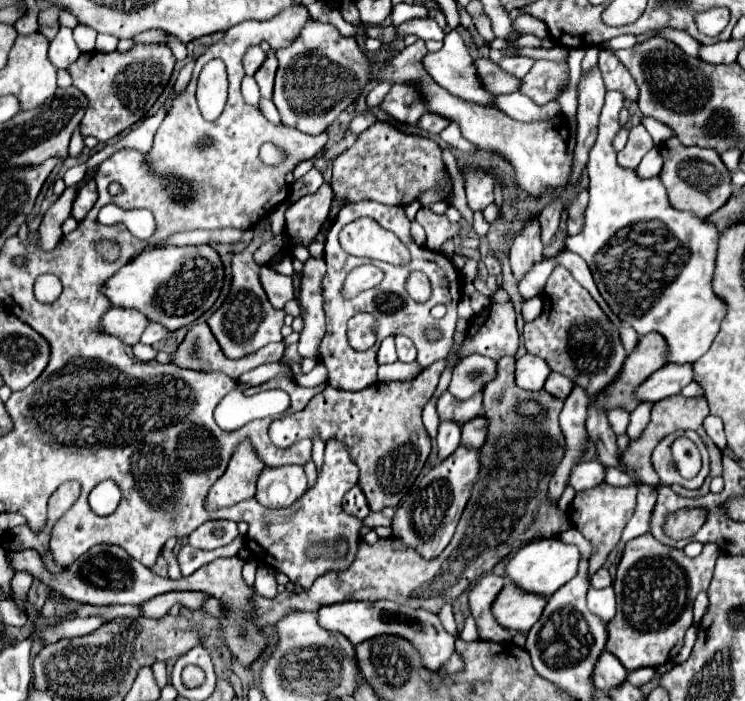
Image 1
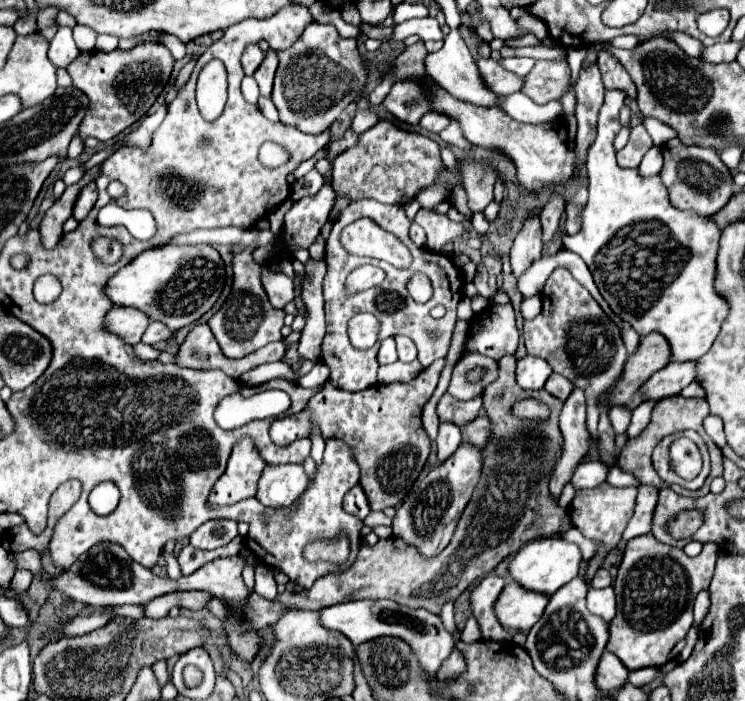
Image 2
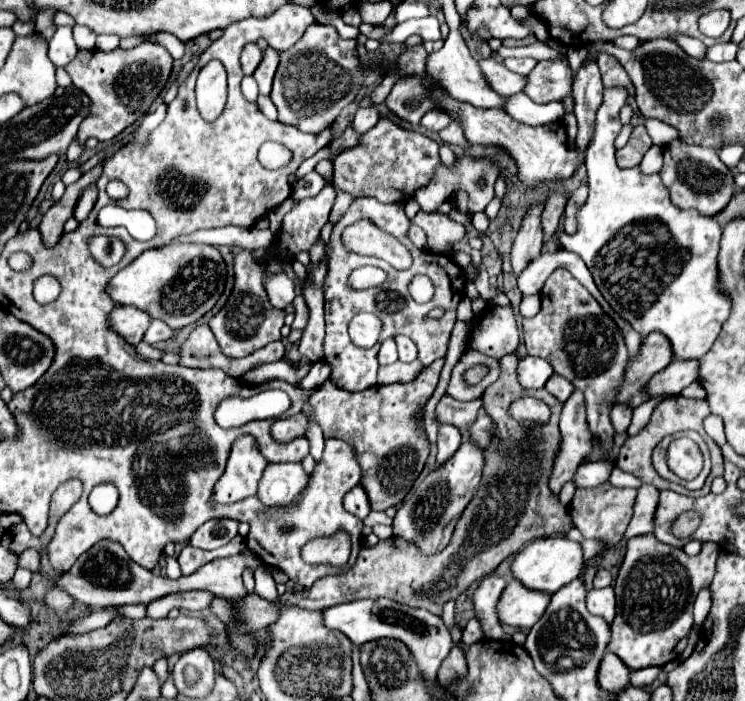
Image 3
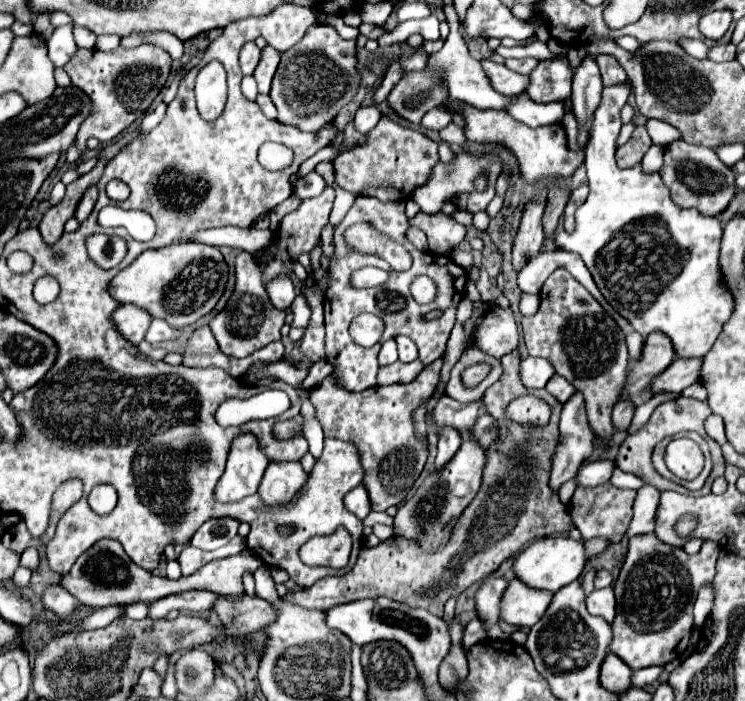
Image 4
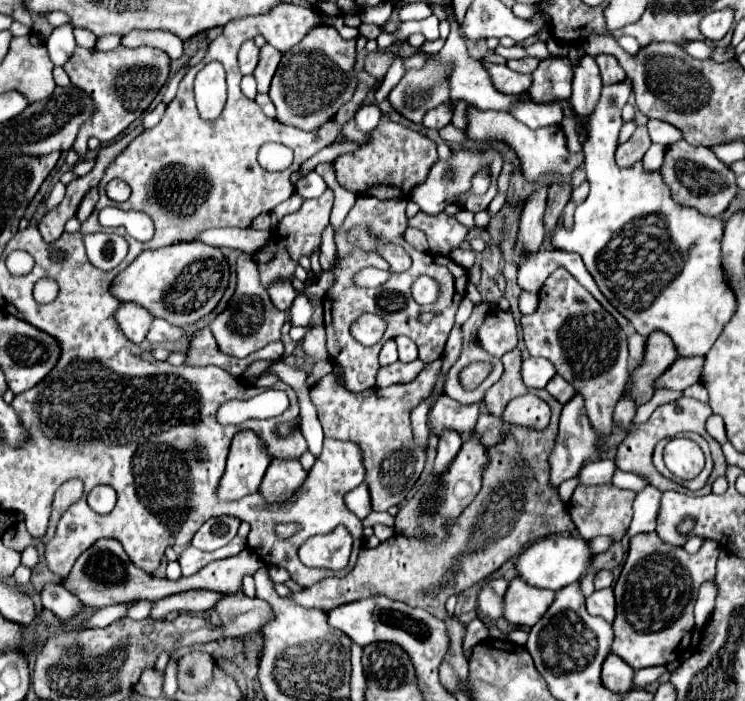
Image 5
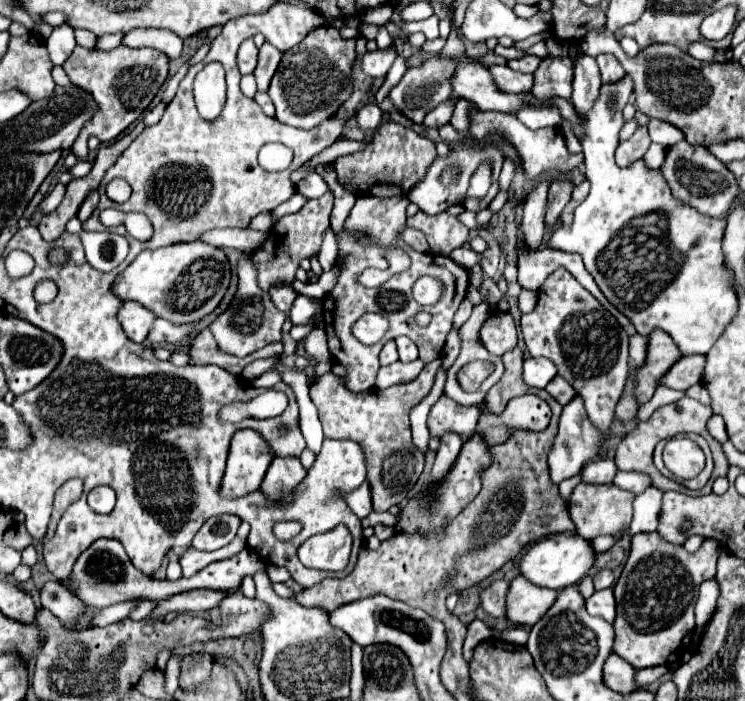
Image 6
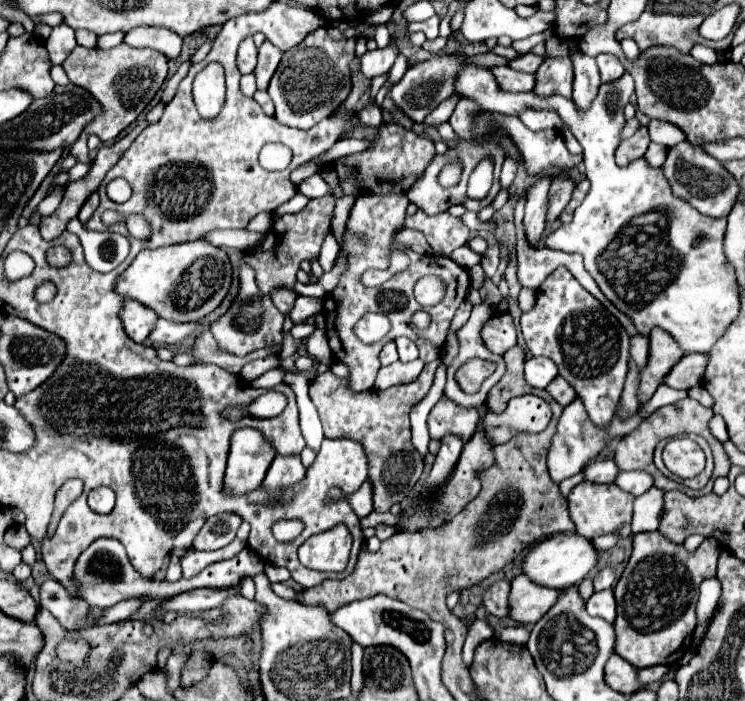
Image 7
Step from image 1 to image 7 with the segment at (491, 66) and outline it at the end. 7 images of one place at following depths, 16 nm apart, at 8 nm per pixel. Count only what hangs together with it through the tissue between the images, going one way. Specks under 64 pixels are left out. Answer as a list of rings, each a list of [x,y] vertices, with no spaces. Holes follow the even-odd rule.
[[[510,66],[504,68],[492,68],[492,74],[496,76],[496,82],[500,88],[506,88],[508,92],[530,92],[536,86],[536,74],[518,72]]]

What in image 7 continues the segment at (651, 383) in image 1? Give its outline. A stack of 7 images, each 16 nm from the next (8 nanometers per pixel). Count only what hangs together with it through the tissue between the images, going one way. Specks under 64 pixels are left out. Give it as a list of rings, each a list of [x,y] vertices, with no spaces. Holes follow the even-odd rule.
[[[686,354],[676,368],[672,368],[672,372],[664,378],[664,384],[668,384],[670,388],[694,388],[698,384],[702,384],[706,366],[708,366],[710,354]]]

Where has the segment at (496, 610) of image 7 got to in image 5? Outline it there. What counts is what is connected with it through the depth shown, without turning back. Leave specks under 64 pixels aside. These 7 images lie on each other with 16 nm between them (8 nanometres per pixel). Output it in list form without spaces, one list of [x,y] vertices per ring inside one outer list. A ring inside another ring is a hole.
[[[490,580],[482,590],[480,590],[480,598],[478,598],[478,610],[482,610],[484,616],[488,616],[490,620],[498,620],[502,618],[504,612],[504,594],[508,590],[508,582],[506,580]]]

